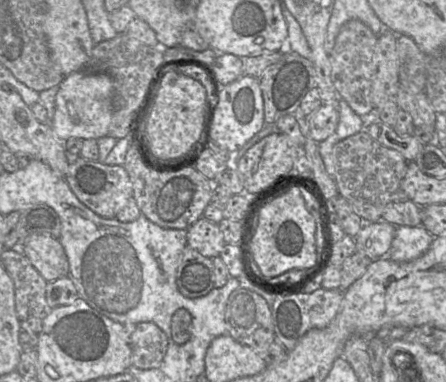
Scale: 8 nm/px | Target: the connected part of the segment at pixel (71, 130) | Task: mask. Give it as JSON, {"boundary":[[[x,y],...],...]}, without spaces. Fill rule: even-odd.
{"boundary":[[[81,70],[64,77],[58,86],[55,113],[50,121],[60,140],[65,141],[68,138],[97,140],[108,135],[111,120],[112,82],[107,73]]]}

